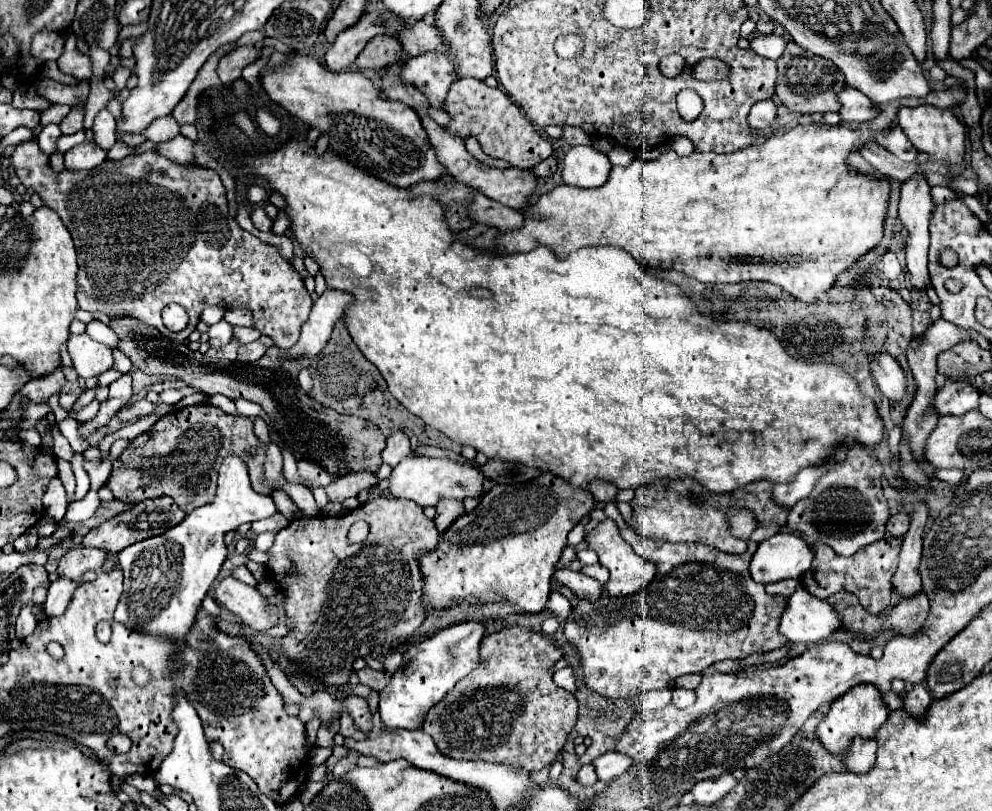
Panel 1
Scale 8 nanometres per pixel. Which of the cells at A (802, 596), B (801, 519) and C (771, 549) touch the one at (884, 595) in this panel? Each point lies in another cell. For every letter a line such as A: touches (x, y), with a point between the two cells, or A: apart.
A: touches (811, 592)
B: touches (848, 555)
C: touches (811, 562)

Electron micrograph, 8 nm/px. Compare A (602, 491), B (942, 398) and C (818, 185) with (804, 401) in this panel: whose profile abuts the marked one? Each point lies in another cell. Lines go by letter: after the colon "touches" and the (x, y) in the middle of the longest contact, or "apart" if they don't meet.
A: touches (605, 481)
B: apart
C: touches (575, 251)

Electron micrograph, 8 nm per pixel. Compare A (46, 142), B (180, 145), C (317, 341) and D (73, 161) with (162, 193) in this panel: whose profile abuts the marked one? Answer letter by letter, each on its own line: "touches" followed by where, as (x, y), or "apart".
A: touches (40, 147)
B: touches (174, 161)
C: touches (301, 328)
D: touches (86, 169)

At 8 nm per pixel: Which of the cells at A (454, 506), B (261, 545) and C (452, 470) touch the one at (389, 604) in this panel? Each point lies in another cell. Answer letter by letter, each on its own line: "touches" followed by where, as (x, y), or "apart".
A: touches (435, 526)
B: touches (273, 542)
C: touches (412, 500)

